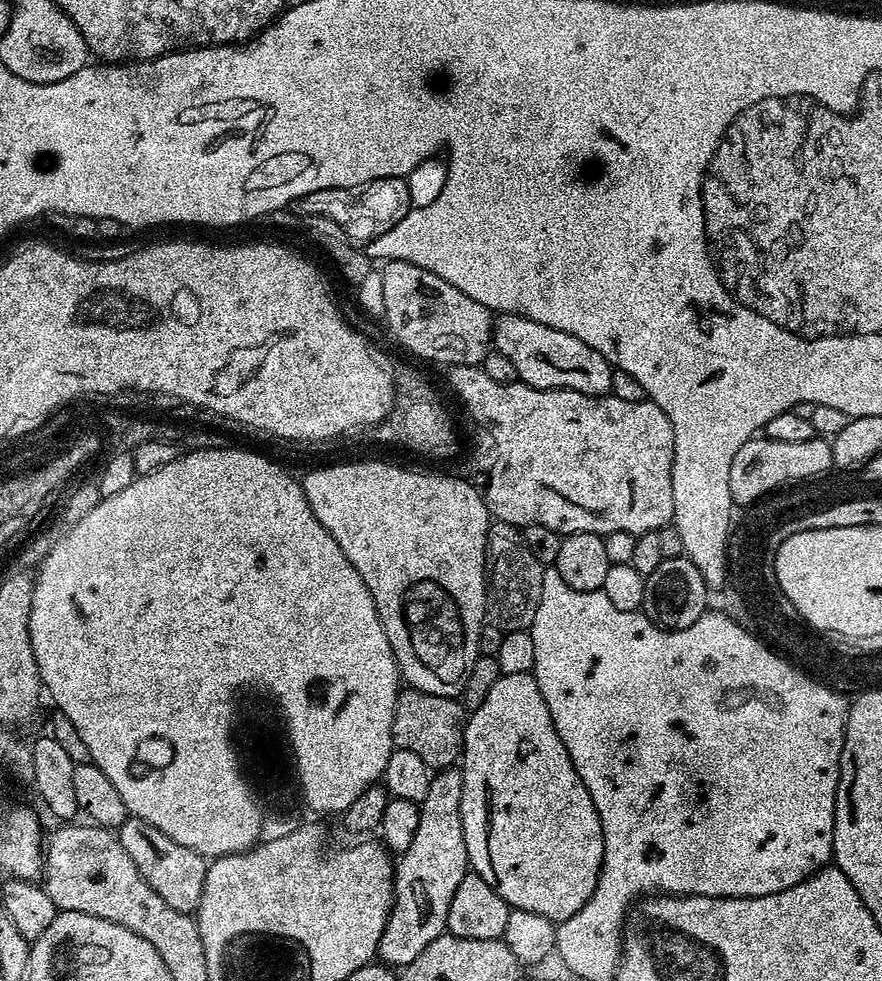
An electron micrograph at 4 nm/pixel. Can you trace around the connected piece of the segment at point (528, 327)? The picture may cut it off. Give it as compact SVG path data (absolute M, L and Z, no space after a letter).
M506 312L495 317L492 342L495 351L510 358L519 383L529 384L532 388L565 388L587 396L611 393L612 365L598 354L598 350L574 338L574 334L562 334L562 330L554 330L554 326L542 326L542 322Z

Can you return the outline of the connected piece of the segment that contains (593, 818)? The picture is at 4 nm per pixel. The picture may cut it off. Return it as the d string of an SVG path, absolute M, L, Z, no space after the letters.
M531 672L501 674L498 682L490 686L490 694L482 698L482 706L471 709L464 725L462 771L464 777L462 778L460 813L462 814L462 834L466 842L471 871L481 876L486 882L490 882L494 891L507 902L509 909L530 910L554 922L570 918L570 914L578 914L578 910L586 906L590 894L594 894L594 886L600 877L600 867L604 861L602 822L598 818L598 810L594 810L594 798L590 798L590 790L586 790L586 782L578 778L578 770L574 770L574 762L570 762L570 754L566 754L566 746L562 746L562 738L558 738L558 730L554 730L554 718L550 718L546 698L542 698L542 690L538 690L538 682Z

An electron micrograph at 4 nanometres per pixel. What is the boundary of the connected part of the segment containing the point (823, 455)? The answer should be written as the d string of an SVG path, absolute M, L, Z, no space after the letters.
M753 438L743 444L738 454L734 454L734 462L730 462L730 494L733 501L742 506L744 501L751 500L757 492L763 492L777 481L795 476L807 476L812 480L832 467L832 446L827 439L774 442L767 438Z

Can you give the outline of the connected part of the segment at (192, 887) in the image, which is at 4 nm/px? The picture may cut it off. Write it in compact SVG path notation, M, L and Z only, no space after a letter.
M129 818L127 822L118 829L120 845L130 854L130 862L138 866L138 874L146 878L150 890L166 902L166 906L174 906L179 912L195 913L202 902L202 890L206 882L209 861L199 856L190 846L181 846L174 842L174 838L166 838L162 830L150 826L150 822Z

